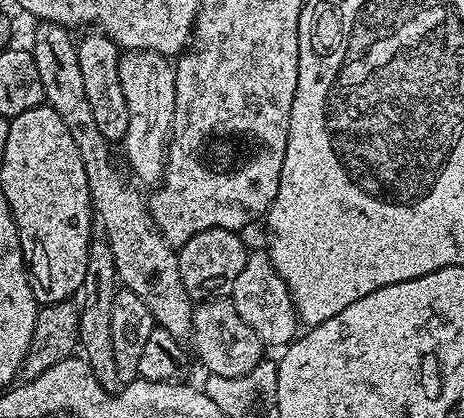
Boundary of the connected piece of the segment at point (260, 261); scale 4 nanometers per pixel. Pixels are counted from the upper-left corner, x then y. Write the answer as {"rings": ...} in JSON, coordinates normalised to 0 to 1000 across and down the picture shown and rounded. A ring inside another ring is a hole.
{"rings":[[[534,603],[528,639],[519,639],[519,658],[511,658],[511,677],[502,677],[502,696],[494,708],[511,734],[511,754],[519,754],[519,763],[528,763],[528,773],[537,773],[545,792],[554,792],[569,828],[616,830],[636,813],[640,804],[636,727],[627,722],[619,679],[597,658],[573,603]]]}

